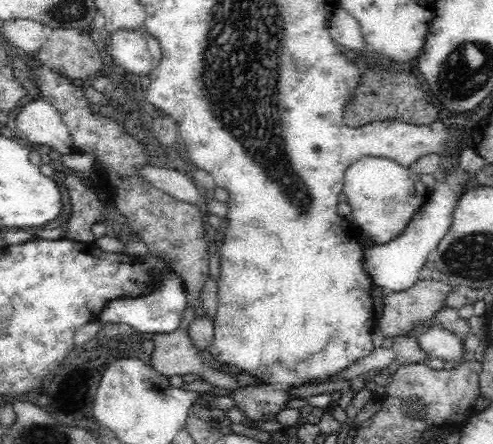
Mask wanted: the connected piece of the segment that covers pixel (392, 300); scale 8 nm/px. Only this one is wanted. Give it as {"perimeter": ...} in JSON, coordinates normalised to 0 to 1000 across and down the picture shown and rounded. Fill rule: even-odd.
{"perimeter":[[[880,631],[844,633],[844,644],[828,649],[828,653],[811,658],[789,658],[779,673],[779,698],[775,714],[763,725],[771,739],[777,761],[803,761],[805,757],[828,757],[840,739],[852,739],[856,725],[864,725],[868,716],[884,709],[892,694],[903,689],[901,676],[915,658],[917,644],[897,640],[897,635],[880,635]]]}

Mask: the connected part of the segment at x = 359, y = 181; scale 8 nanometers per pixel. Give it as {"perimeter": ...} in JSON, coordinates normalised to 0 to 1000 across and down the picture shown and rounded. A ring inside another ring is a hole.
{"perimeter":[[[742,354],[702,381],[696,432],[718,482],[716,505],[734,523],[732,545],[759,541],[763,552],[783,550],[819,525],[866,448],[868,421],[856,412],[852,394],[803,365],[773,354]]]}

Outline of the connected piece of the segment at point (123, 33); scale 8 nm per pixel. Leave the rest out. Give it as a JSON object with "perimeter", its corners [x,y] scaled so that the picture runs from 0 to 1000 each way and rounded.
{"perimeter":[[[243,63],[227,72],[223,90],[215,90],[211,115],[225,126],[239,155],[260,167],[300,169],[314,142],[296,104],[296,79],[286,68],[254,68]]]}

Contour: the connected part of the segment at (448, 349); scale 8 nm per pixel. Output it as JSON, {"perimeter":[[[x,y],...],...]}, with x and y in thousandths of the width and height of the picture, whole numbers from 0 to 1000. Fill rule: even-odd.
{"perimeter":[[[892,732],[860,739],[844,764],[864,797],[876,797],[897,813],[913,815],[931,806],[937,806],[937,815],[945,811],[935,759],[927,759],[919,748]]]}

